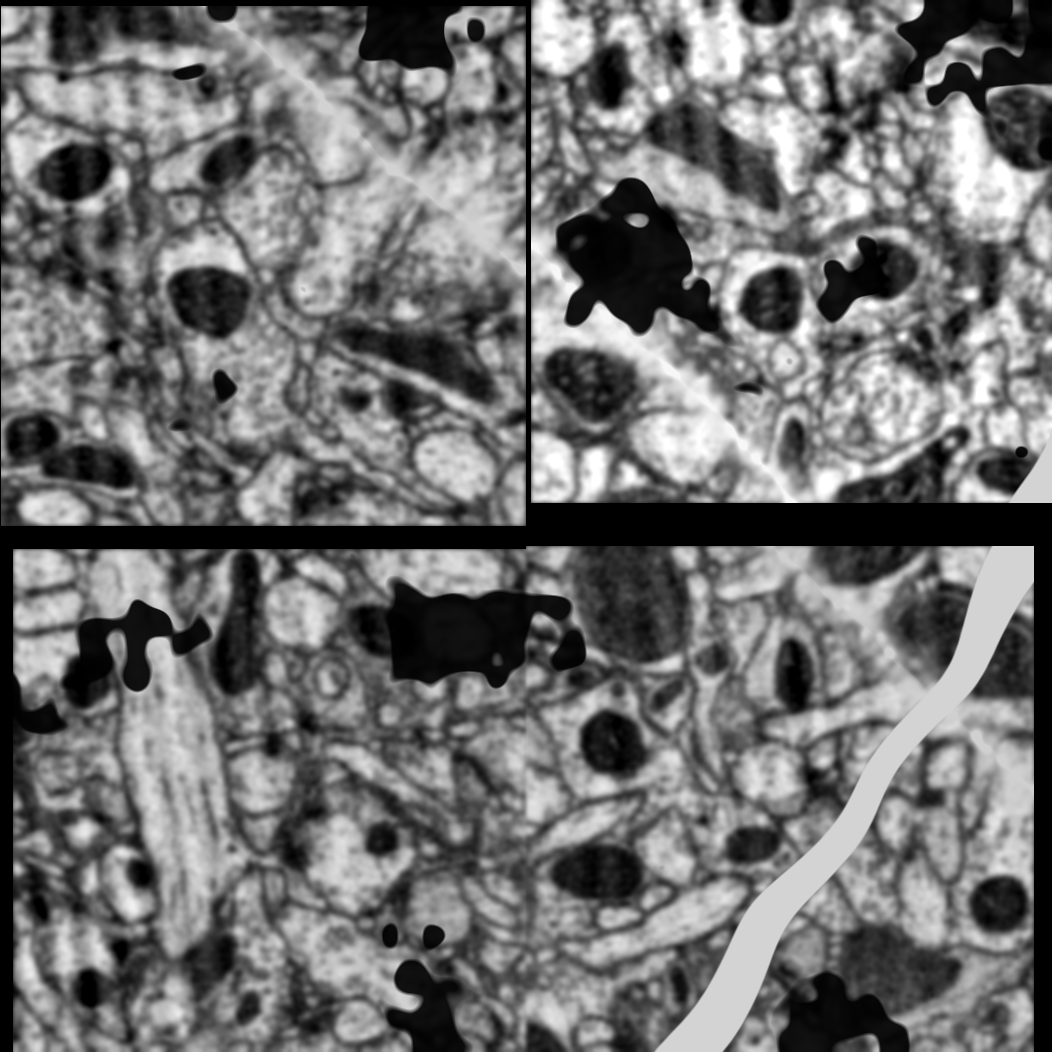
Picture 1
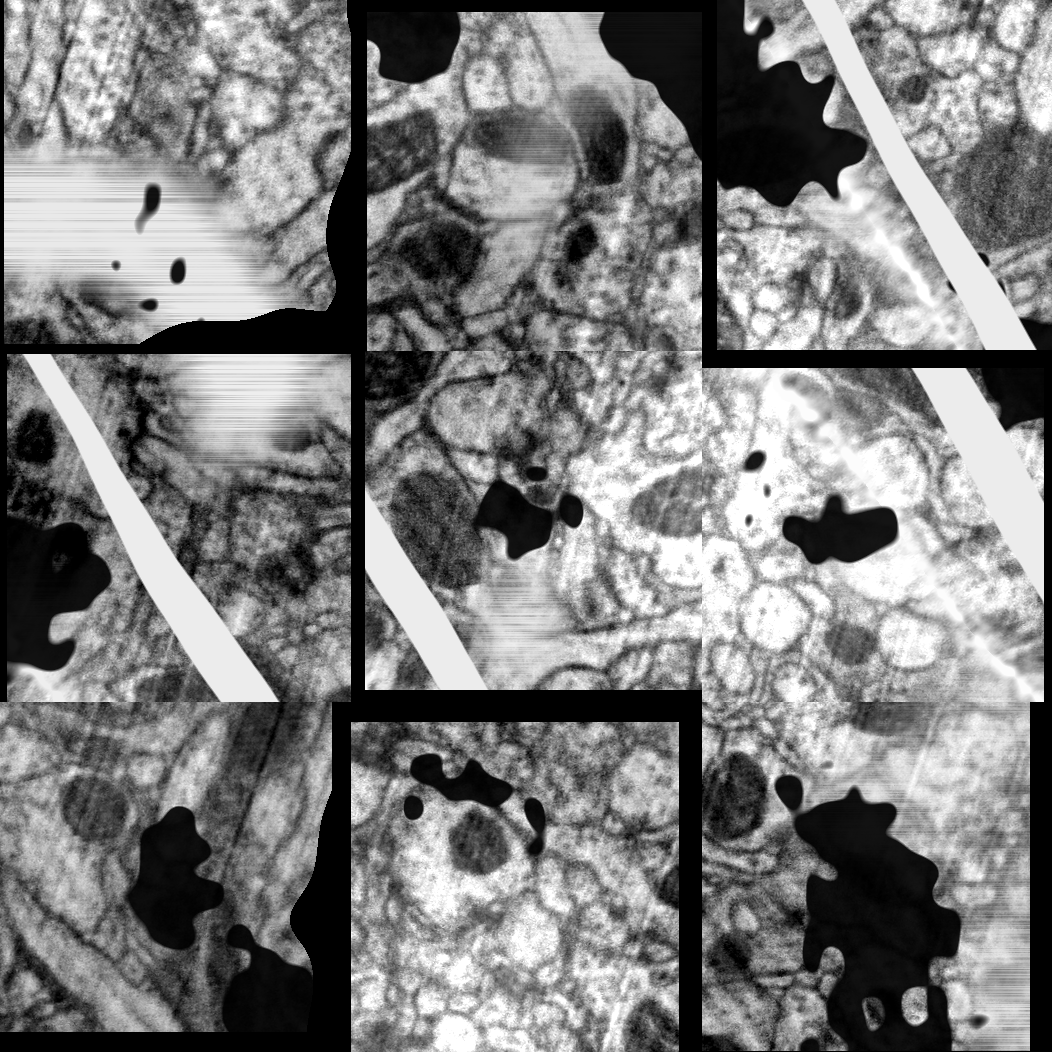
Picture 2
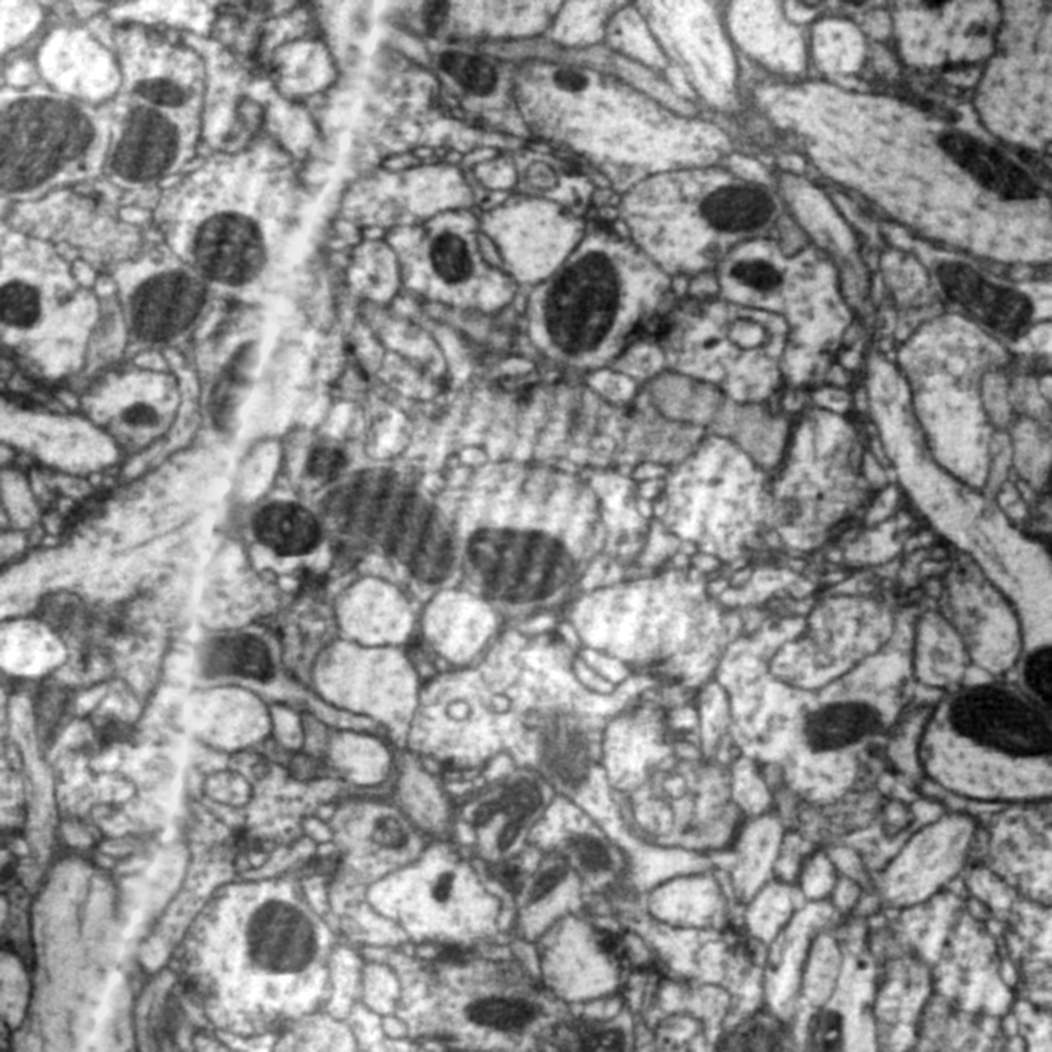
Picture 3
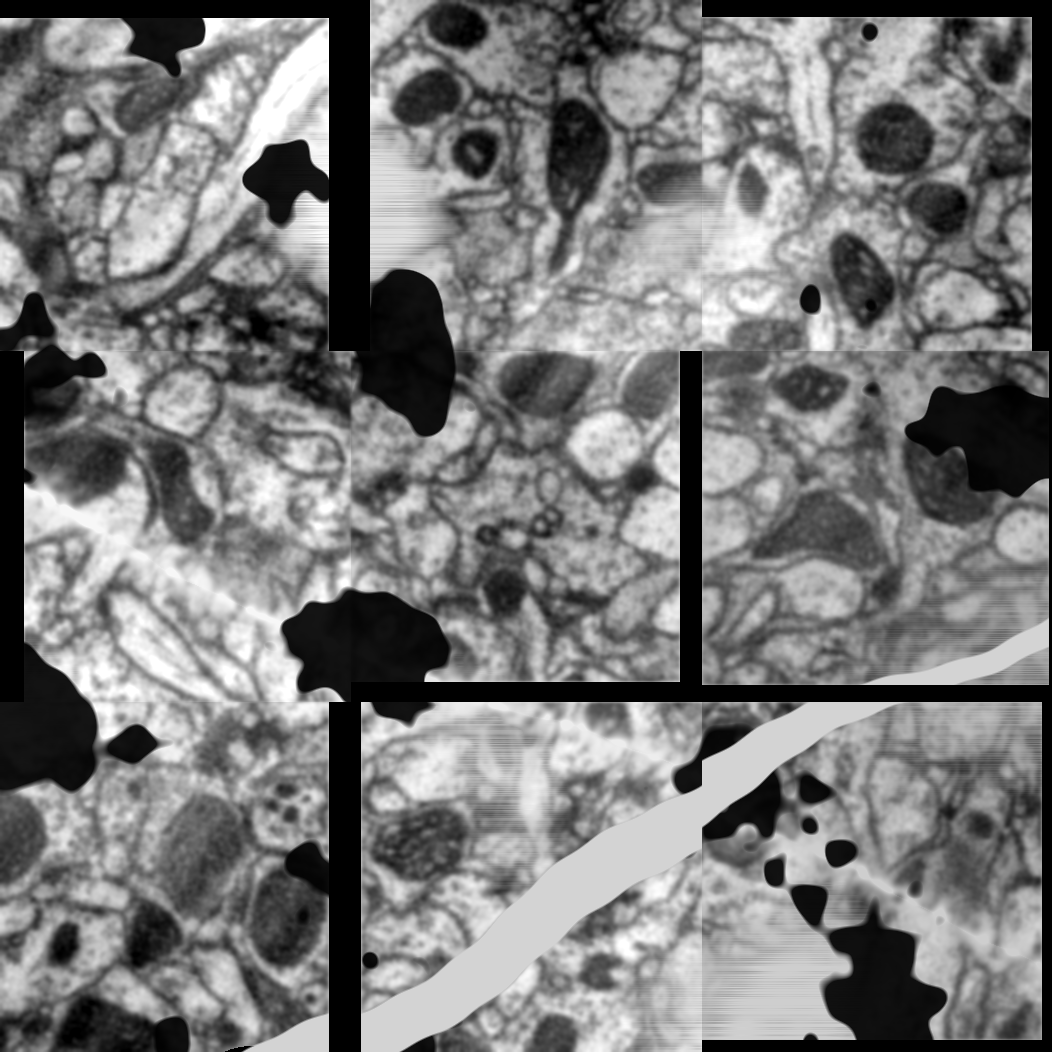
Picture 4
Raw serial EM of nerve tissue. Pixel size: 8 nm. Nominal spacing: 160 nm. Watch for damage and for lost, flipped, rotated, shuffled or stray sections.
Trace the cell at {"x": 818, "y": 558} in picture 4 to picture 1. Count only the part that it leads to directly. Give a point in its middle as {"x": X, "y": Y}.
{"x": 300, "y": 616}

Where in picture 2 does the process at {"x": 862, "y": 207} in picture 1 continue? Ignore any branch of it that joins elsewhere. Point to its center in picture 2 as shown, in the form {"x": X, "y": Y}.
{"x": 972, "y": 897}

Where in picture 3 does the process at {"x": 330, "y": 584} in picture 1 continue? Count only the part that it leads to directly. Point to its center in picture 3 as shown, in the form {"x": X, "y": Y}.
{"x": 287, "y": 730}

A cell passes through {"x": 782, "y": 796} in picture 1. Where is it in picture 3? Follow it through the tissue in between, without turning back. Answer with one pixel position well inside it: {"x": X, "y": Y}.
{"x": 695, "y": 900}

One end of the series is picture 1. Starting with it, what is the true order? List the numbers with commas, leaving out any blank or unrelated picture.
1, 2, 3, 4

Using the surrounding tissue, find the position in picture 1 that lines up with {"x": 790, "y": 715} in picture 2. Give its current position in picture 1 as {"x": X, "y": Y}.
{"x": 669, "y": 2}

